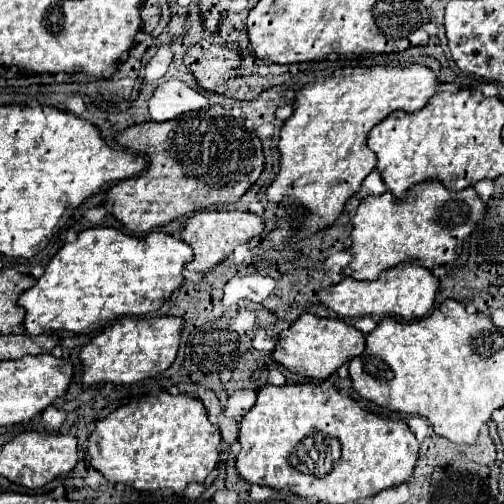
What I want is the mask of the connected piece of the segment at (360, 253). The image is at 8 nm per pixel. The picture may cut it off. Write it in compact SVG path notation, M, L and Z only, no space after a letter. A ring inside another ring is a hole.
M425 180L421 184L415 184L405 194L395 198L391 192L385 192L381 196L369 196L365 198L357 214L353 218L353 232L351 232L351 246L349 250L355 254L353 262L345 268L345 276L351 276L355 280L377 280L377 276L391 266L399 266L405 262L419 262L425 268L433 268L439 264L455 262L459 248L463 240L485 220L485 204L475 192L473 186L467 186L457 192L449 192L443 182L439 180Z

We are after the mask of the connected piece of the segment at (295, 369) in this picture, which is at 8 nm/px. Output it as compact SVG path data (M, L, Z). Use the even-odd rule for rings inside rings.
M301 314L299 320L281 334L277 348L273 350L273 360L281 366L285 366L289 372L309 378L325 380L329 378L339 366L351 362L355 356L361 356L365 352L365 336L345 324L343 320L333 318L317 318L313 314Z

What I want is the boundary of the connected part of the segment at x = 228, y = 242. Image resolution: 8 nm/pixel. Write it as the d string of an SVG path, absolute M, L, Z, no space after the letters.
M205 210L193 214L183 232L181 238L193 248L193 260L187 264L189 270L195 272L209 272L215 268L229 252L233 252L237 246L249 242L251 238L259 236L263 232L263 220L251 212L237 212L237 210Z

